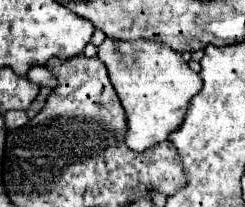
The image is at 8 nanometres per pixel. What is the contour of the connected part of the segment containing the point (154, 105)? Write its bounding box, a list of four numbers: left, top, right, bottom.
[97,38,203,150]

